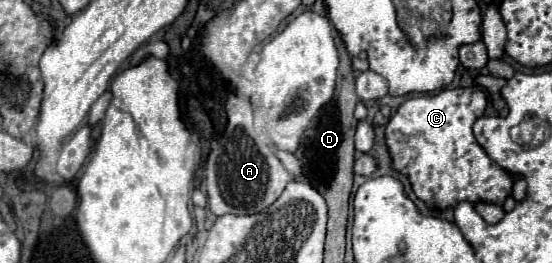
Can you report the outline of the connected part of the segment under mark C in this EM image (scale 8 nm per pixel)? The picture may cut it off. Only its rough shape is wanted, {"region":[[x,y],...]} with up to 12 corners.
{"region":[[481,87],[403,101],[385,127],[393,167],[445,209],[503,205],[513,181],[471,131]]}

